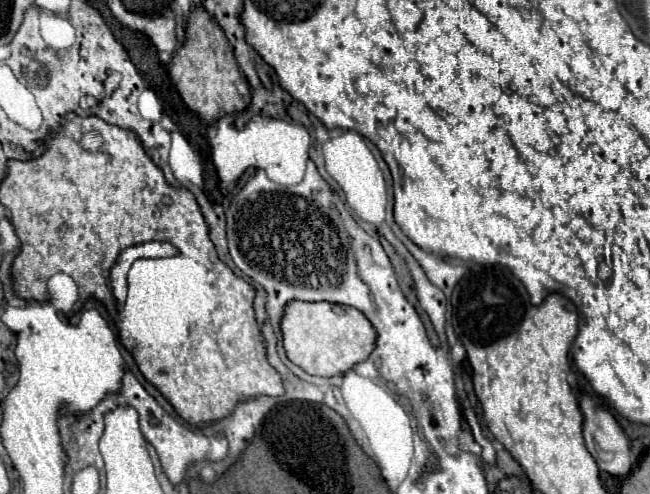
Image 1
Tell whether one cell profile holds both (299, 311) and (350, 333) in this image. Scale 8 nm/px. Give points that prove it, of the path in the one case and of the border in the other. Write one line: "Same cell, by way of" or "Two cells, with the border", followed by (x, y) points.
Same cell, by way of (322, 330)

